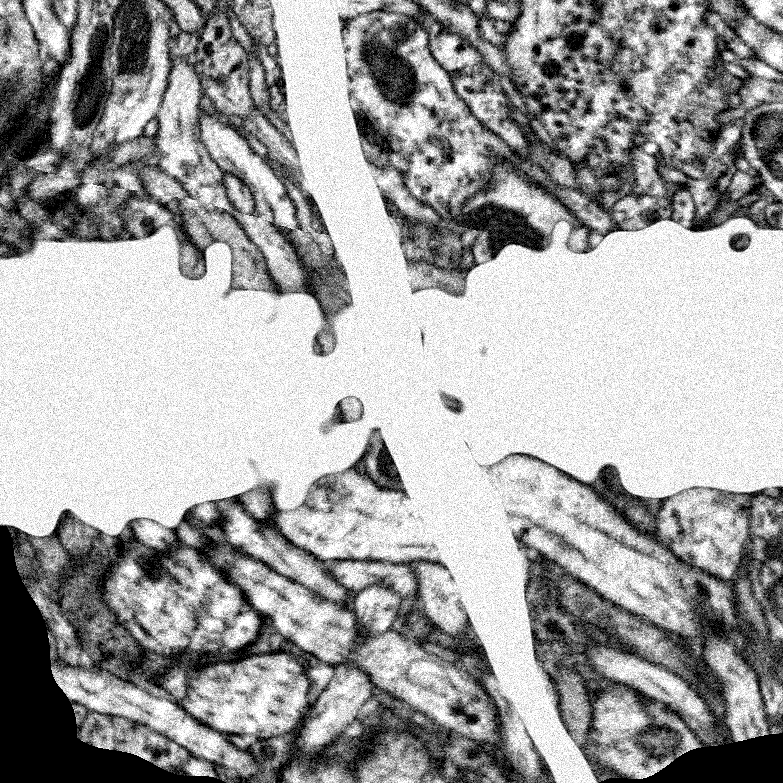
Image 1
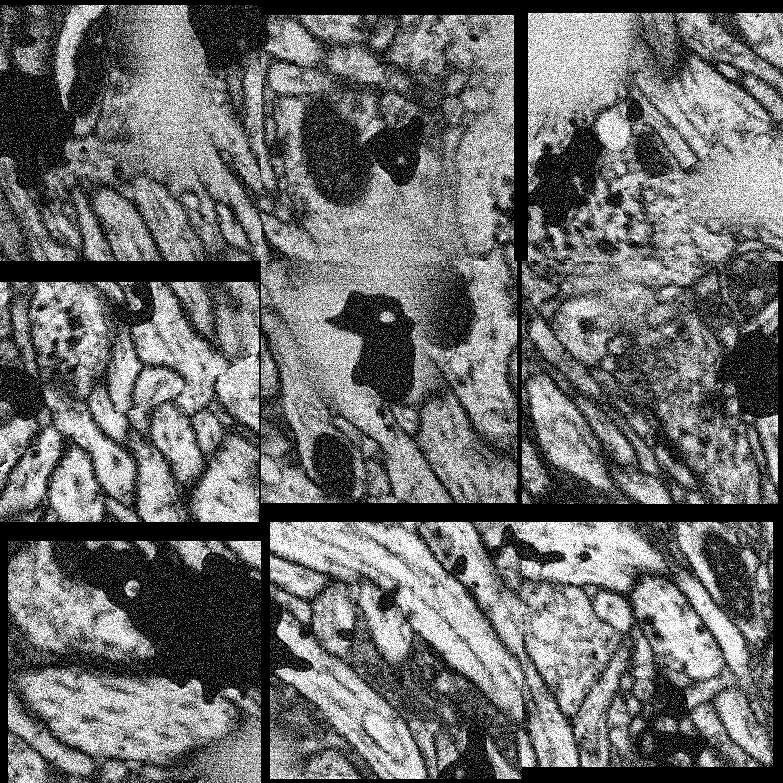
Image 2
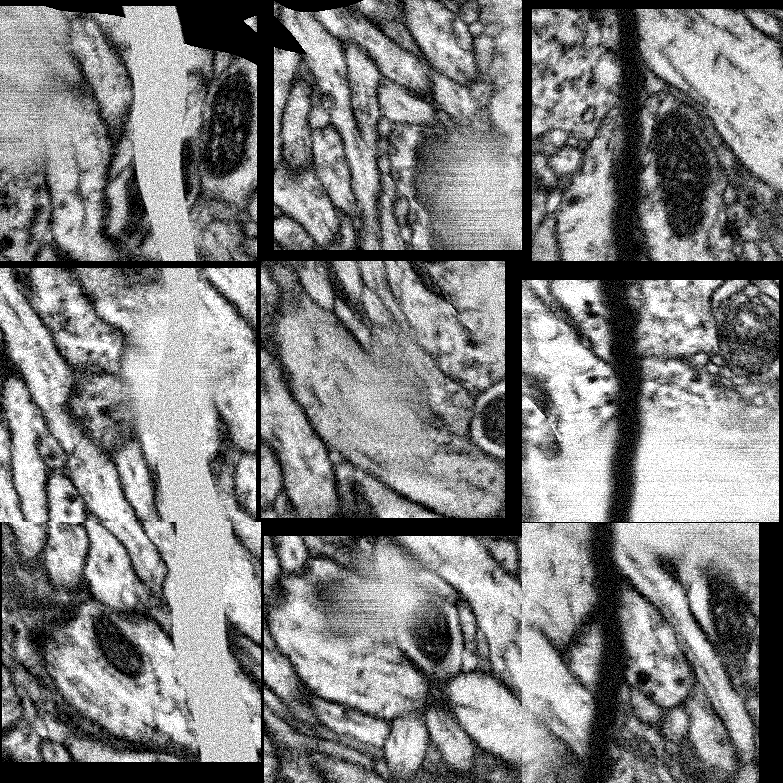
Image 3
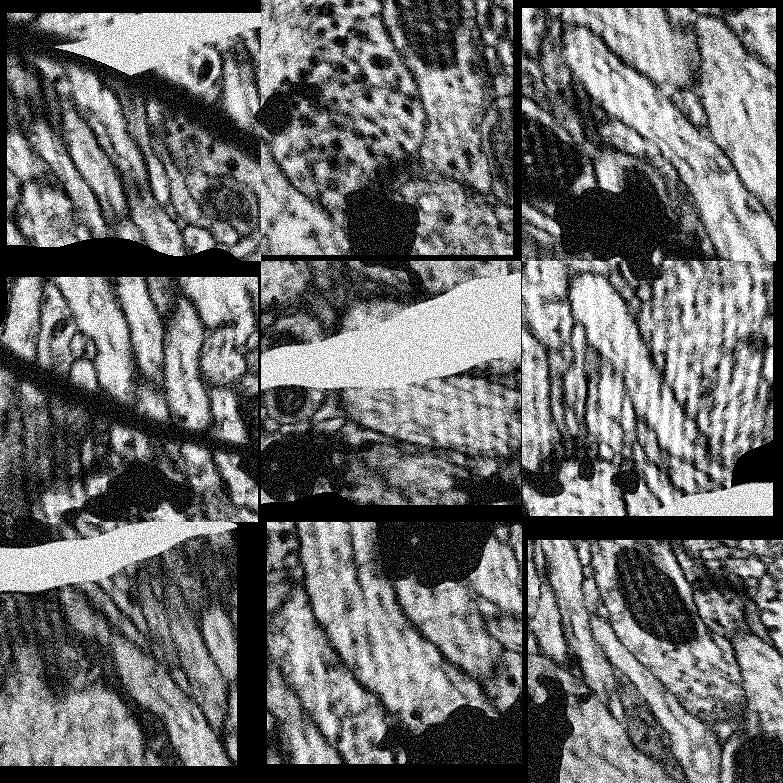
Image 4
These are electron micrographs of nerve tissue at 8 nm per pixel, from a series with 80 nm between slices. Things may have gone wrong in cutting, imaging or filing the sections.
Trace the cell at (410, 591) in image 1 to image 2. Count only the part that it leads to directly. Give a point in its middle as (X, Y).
(303, 584)

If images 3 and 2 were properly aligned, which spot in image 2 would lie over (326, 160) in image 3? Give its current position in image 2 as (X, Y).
(206, 97)

